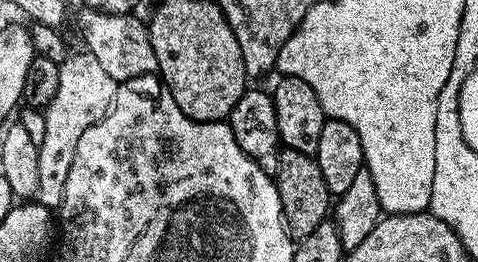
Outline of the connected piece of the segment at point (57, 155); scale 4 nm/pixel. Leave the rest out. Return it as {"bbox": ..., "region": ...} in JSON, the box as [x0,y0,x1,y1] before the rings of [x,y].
{"bbox":[35,52,118,208],"region":[[[81,52],[77,58],[65,57],[59,65],[61,75],[58,90],[43,111],[46,136],[38,143],[40,155],[35,201],[49,208],[59,207],[66,192],[66,176],[70,176],[70,164],[74,164],[74,148],[78,148],[82,132],[108,115],[118,85],[113,78],[106,76],[102,64],[98,64],[98,60],[94,60],[94,56],[87,52]]]}

